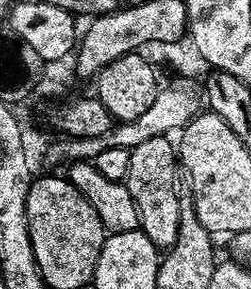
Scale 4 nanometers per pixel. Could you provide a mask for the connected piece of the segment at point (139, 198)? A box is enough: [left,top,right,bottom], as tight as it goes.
[126,134,178,249]

